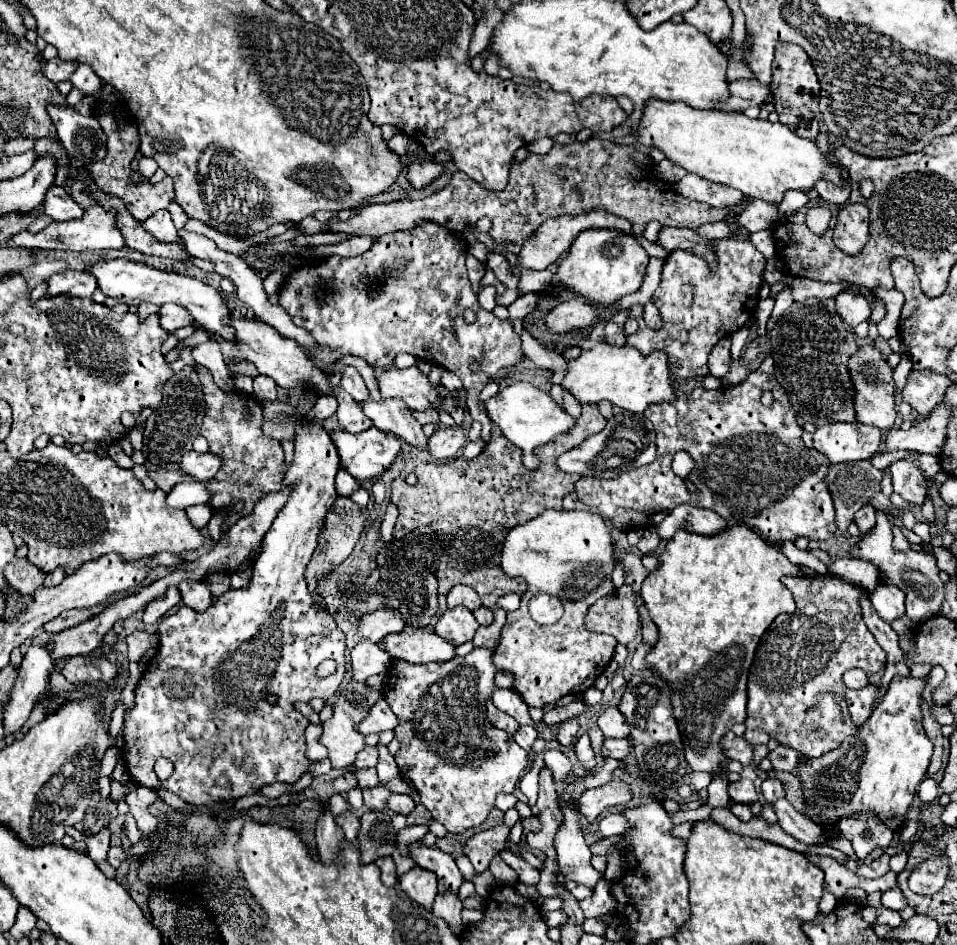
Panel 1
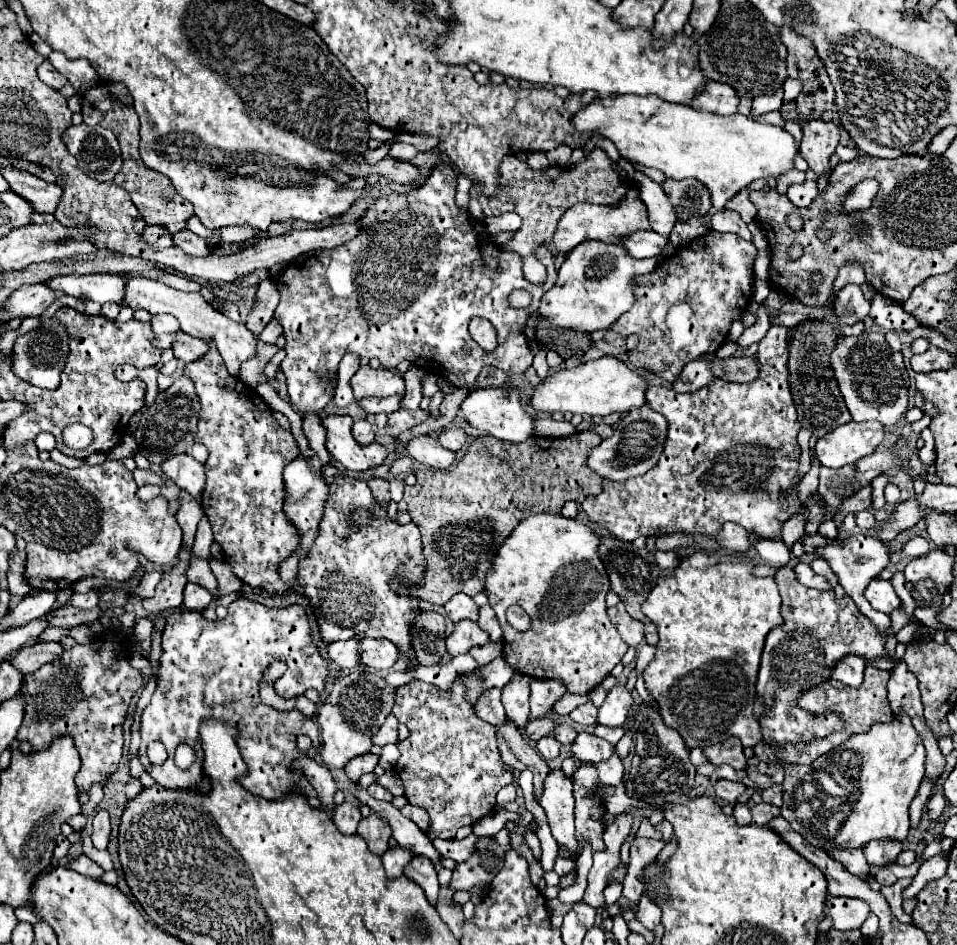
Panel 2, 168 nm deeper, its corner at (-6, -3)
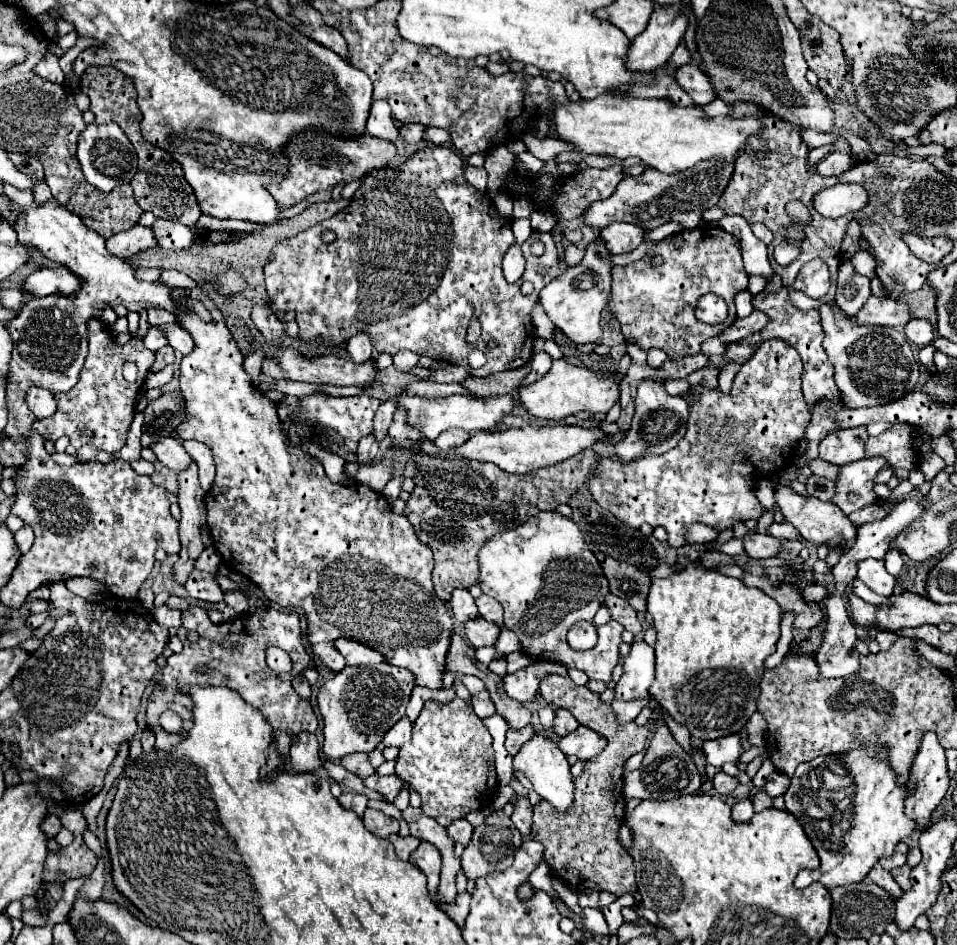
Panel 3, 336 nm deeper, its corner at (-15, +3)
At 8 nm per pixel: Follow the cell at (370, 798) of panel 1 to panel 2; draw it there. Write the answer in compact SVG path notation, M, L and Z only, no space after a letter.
M372 783L372 785L368 787L368 793L370 793L372 797L376 797L376 799L382 799L382 801L392 801L392 799L394 799L394 795L392 795L386 787L382 787L382 785L378 785L378 783Z

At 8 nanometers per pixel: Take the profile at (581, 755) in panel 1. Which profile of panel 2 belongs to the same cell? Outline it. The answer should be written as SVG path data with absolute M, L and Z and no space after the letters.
M580 761L580 769L574 773L572 777L574 783L578 783L578 787L586 787L590 791L600 787L600 777L598 777L598 769L594 763L582 763Z

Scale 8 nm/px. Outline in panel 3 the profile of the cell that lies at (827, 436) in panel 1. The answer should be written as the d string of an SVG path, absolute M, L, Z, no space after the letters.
M865 427L831 431L819 443L819 459L833 463L833 465L839 465L839 467L853 463L853 461L859 461L865 457L867 437L869 435L867 435Z

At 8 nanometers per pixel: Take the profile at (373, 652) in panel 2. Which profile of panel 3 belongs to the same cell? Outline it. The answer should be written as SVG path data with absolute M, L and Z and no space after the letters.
M343 637L335 641L335 649L343 653L347 665L379 665L385 661L385 657L377 653L375 649L361 645L357 641L351 641L351 639L343 639Z

